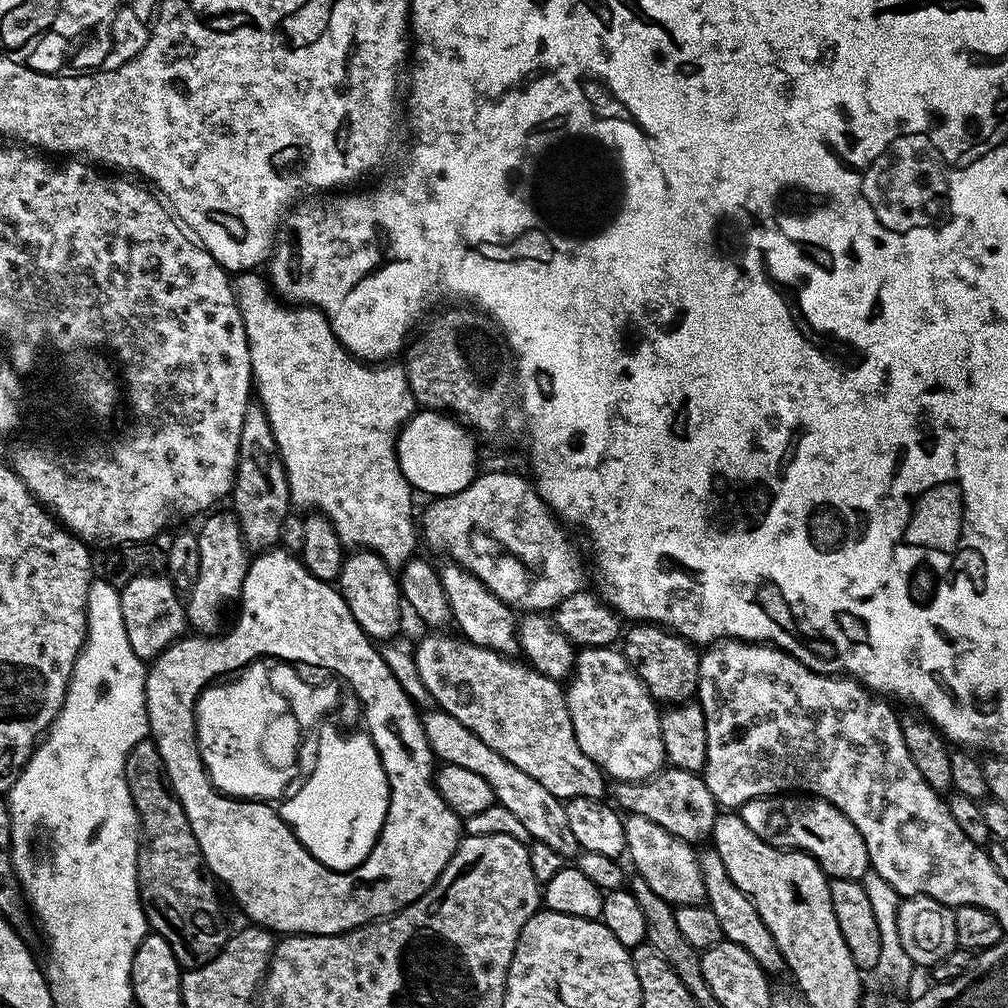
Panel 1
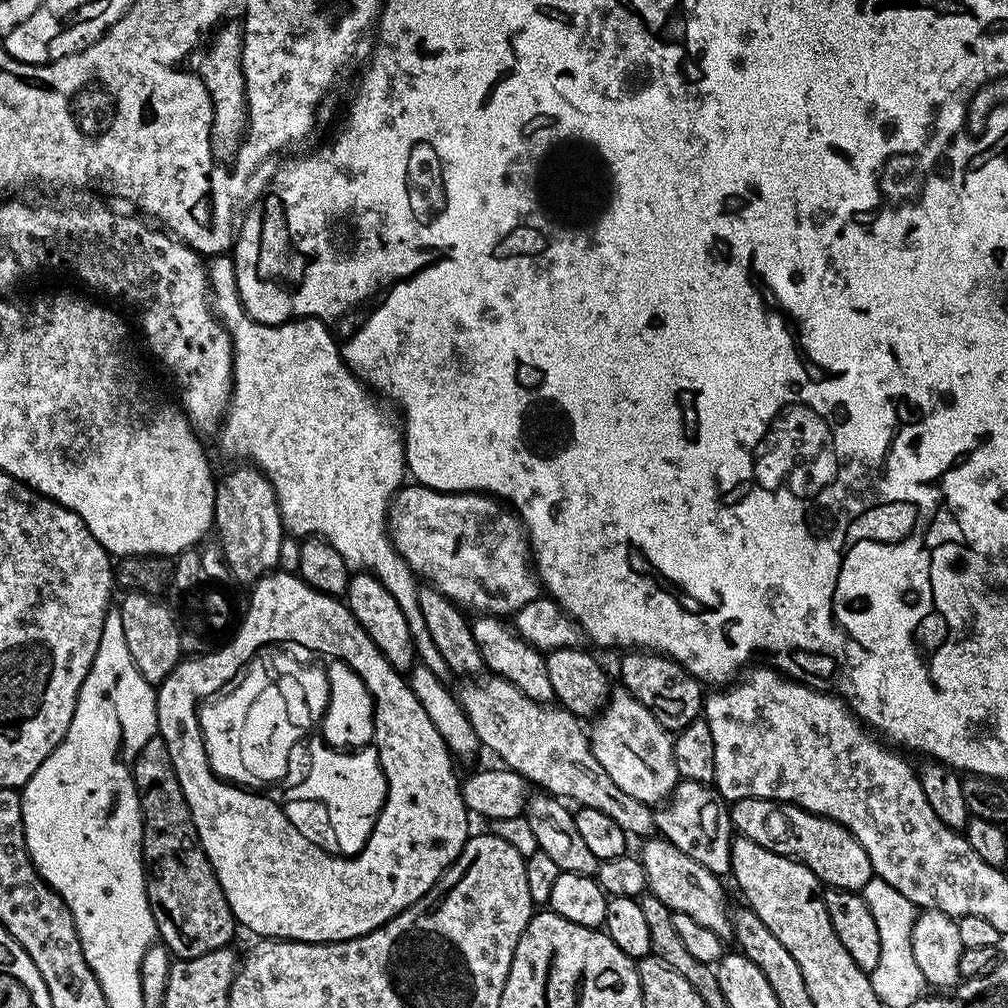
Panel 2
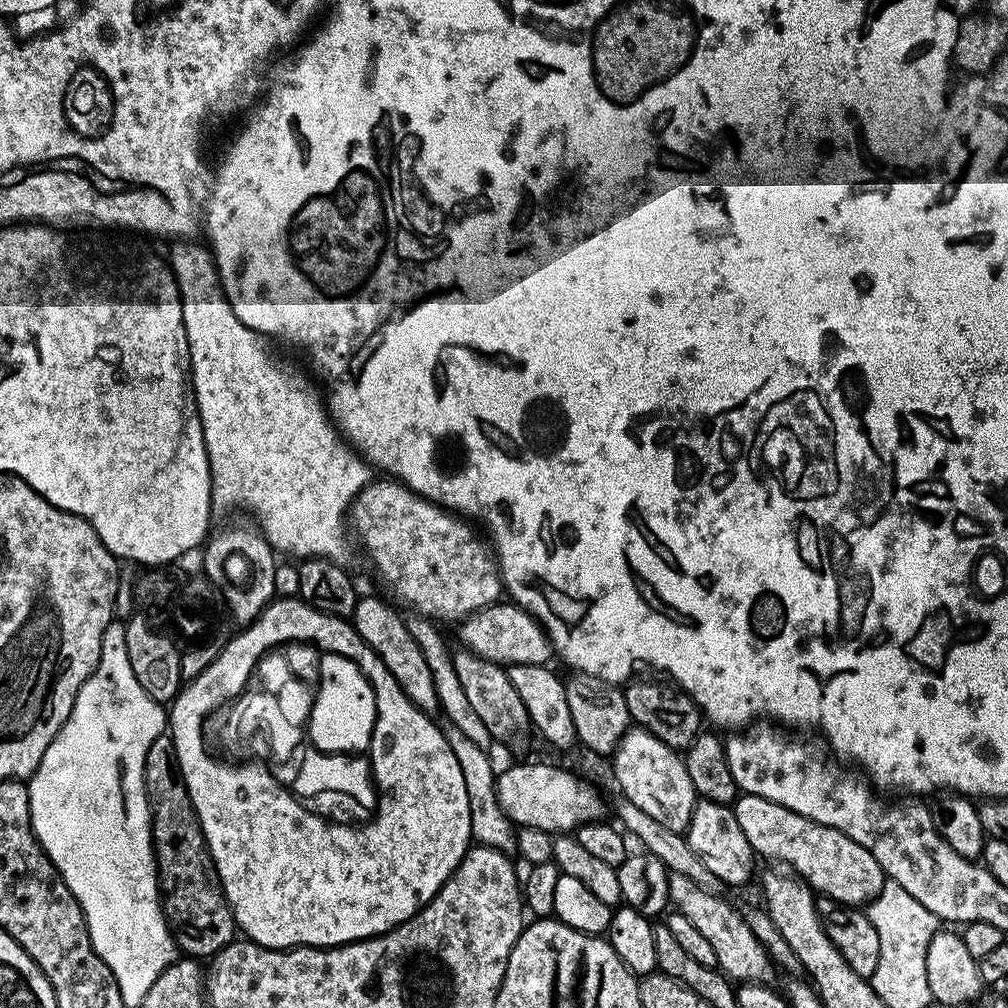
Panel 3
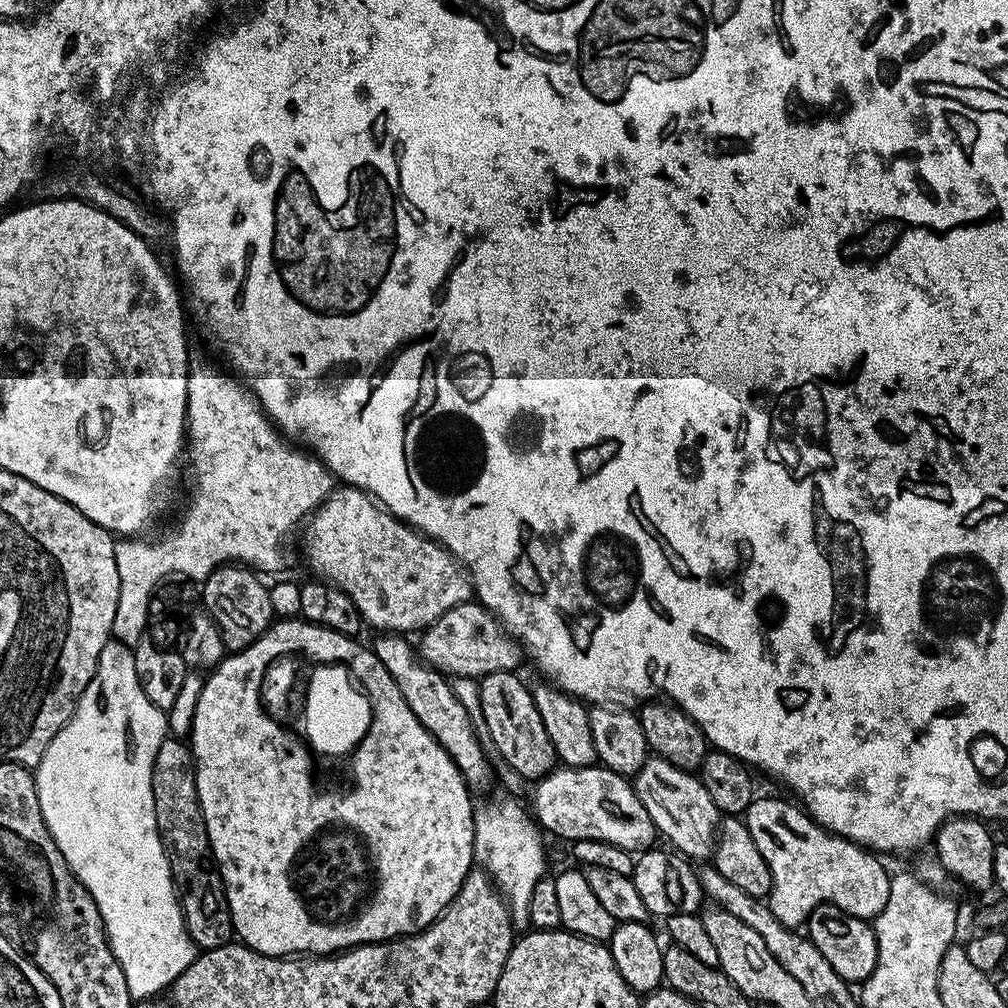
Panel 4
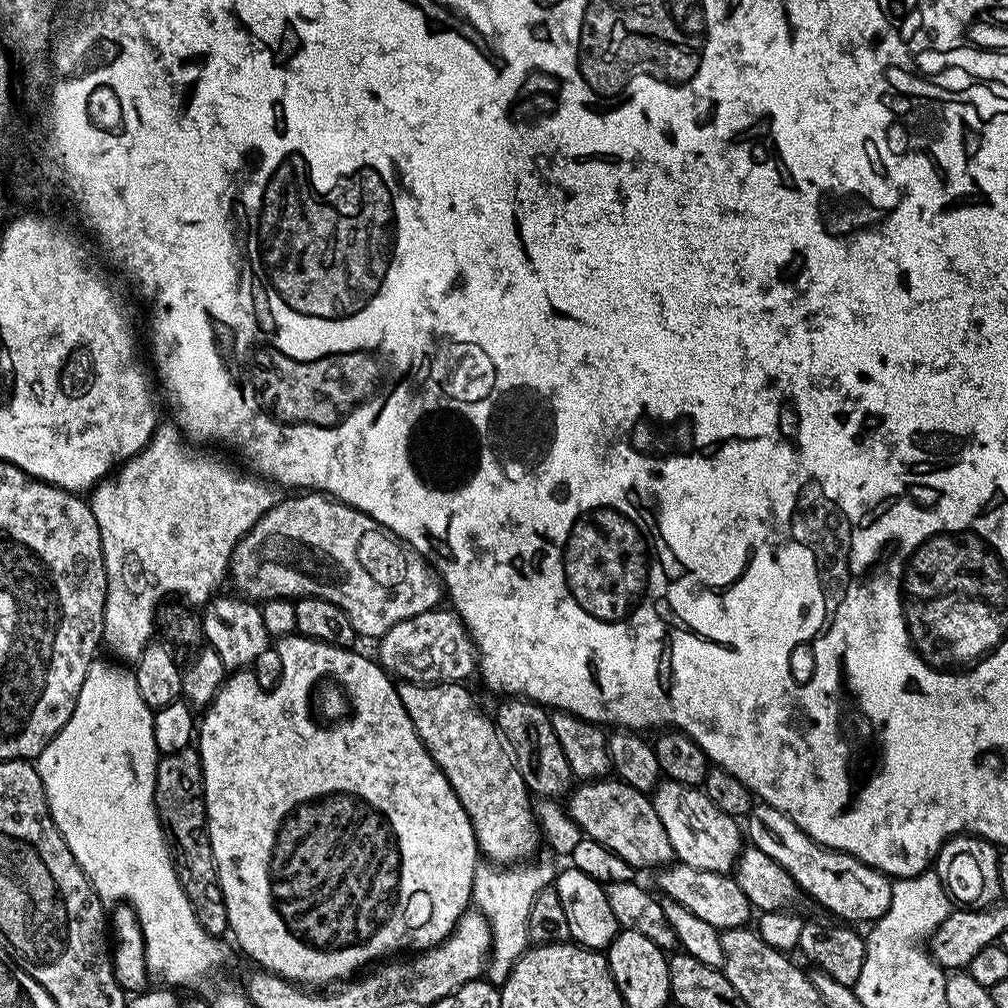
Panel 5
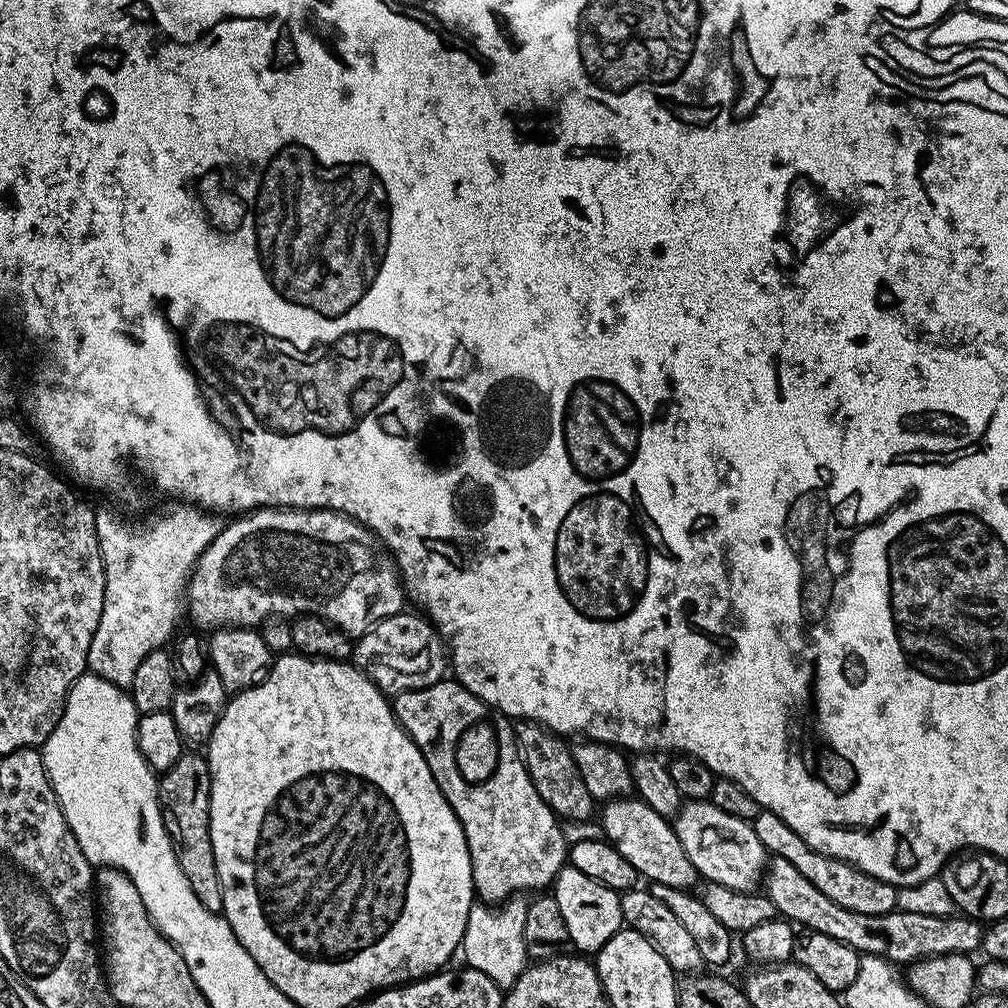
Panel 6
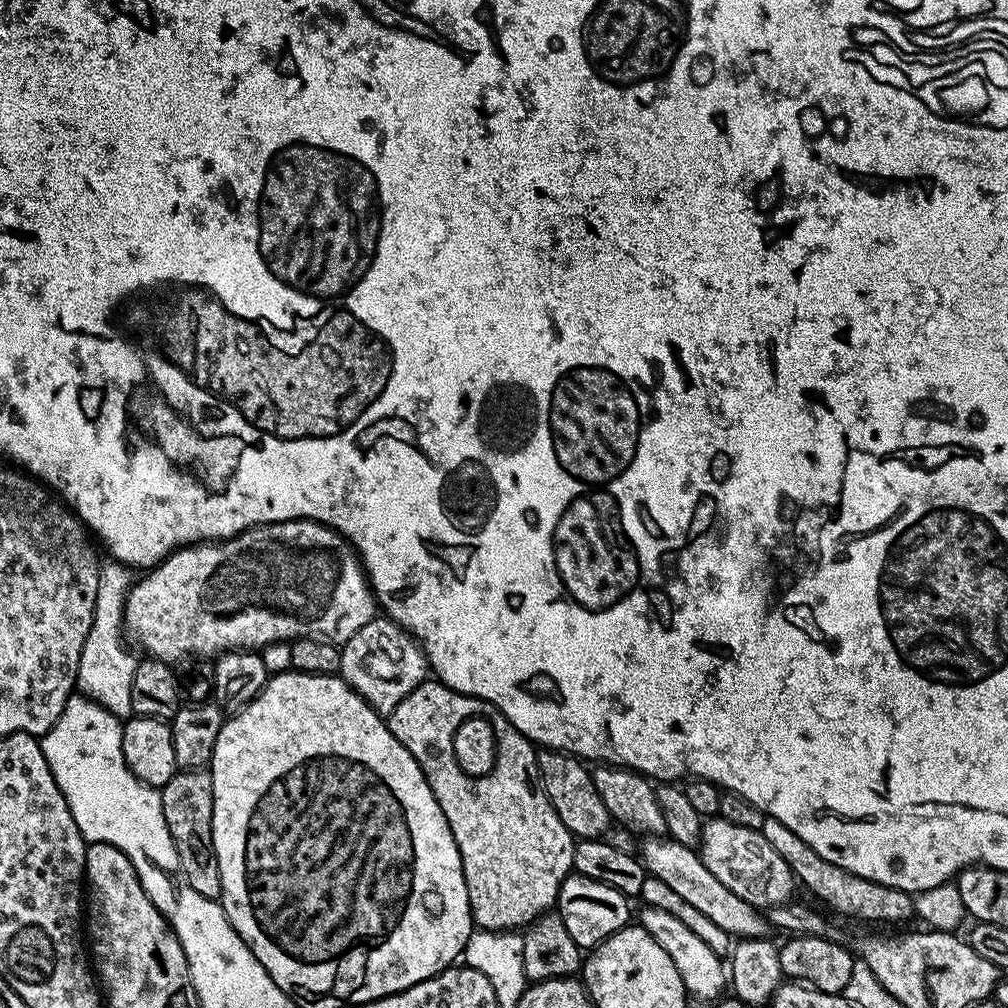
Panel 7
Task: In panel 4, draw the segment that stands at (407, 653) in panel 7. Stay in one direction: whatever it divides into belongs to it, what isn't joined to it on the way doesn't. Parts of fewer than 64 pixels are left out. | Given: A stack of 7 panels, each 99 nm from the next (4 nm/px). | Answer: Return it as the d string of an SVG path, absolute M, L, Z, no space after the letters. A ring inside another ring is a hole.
M478 602L456 604L450 610L446 610L446 614L437 618L435 624L429 624L427 628L423 629L420 638L420 644L418 643L419 659L428 667L444 673L448 678L454 676L479 678L491 672L513 672L519 669L520 662L524 660L523 648L520 647L519 641L515 641L509 636L500 621Z

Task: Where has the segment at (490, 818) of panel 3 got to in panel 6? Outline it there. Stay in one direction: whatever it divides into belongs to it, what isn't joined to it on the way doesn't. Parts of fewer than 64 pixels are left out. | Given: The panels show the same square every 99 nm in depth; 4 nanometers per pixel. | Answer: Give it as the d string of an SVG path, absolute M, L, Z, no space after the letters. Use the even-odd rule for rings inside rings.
M524 898L505 900L499 906L485 906L476 902L468 915L462 941L463 963L486 974L486 978L490 978L490 982L494 982L502 990L511 988L514 981L523 974L530 960L526 942L522 938L528 905L529 901Z

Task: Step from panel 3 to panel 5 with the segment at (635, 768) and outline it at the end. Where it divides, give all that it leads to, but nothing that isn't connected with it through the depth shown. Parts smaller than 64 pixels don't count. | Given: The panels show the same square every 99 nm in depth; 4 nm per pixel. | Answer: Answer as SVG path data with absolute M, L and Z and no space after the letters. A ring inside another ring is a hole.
M669 779L656 785L650 799L658 818L662 818L662 826L666 826L670 846L679 863L725 874L735 869L742 851L742 828L736 825L739 824L737 817L722 814L700 788L688 788Z

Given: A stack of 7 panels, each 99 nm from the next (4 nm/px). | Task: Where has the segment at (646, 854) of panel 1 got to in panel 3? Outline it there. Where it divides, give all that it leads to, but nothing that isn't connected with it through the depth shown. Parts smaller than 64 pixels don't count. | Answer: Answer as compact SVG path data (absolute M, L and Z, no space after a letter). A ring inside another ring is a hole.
M675 874L668 877L668 898L671 907L686 918L690 918L690 923L709 940L710 946L714 946L716 963L729 980L749 984L769 983L774 961L767 950L760 945L758 938L754 938L743 911L735 912L723 900L725 898L723 895L707 892L705 888L698 886L698 882Z

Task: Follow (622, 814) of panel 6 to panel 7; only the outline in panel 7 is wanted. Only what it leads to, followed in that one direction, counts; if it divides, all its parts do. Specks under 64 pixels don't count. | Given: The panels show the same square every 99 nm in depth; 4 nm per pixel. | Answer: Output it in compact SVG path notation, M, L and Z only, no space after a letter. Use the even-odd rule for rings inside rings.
M648 838L643 842L645 844L642 863L645 869L662 882L666 882L666 886L671 886L685 902L690 902L690 906L694 906L701 914L706 914L710 922L722 926L728 936L750 940L769 935L767 915L750 902L738 898L734 890L726 890L726 886L722 886L722 882L718 882L718 878L714 878L714 874L706 870L696 848L687 848L671 838Z

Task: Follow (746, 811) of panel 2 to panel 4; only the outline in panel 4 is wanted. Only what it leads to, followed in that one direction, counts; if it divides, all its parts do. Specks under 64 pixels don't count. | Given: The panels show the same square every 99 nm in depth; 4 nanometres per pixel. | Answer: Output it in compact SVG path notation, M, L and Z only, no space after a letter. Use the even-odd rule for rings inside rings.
M784 800L752 801L746 823L758 854L770 866L772 890L766 897L768 909L782 926L799 929L820 904L833 904L846 914L872 922L890 898L892 876L877 853L861 848L847 836L835 836L817 824L803 807Z

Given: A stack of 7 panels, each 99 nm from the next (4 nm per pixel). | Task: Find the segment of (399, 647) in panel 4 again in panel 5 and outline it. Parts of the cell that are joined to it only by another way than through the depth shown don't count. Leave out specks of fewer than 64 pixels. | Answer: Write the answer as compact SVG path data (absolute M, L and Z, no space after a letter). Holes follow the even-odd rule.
M460 682L450 684L410 684L397 683L398 698L402 698L402 706L406 706L406 714L410 714L410 722L414 722L414 730L418 738L426 746L430 758L446 774L446 782L454 790L458 802L462 802L462 810L470 818L470 826L476 835L476 847L484 852L489 861L501 866L512 866L524 862L536 847L542 844L541 830L533 812L533 797L528 791L526 782L513 760L509 745L496 727L493 717L476 709L470 693Z

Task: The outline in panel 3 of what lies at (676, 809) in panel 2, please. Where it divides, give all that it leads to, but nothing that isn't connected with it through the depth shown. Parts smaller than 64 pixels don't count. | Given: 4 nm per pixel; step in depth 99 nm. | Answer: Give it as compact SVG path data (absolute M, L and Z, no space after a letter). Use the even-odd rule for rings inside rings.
M701 799L692 812L686 829L686 839L690 850L698 854L702 866L706 866L725 886L732 887L733 884L740 888L751 882L754 853L746 834L742 832L742 826L738 826L735 811L729 805Z

